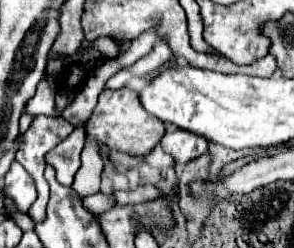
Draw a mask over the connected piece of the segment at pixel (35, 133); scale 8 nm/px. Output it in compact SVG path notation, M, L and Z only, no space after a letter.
M36 116L26 132L22 142L18 144L20 150L16 152L16 160L26 168L26 172L34 178L38 198L30 206L28 216L34 222L42 222L46 218L46 204L48 204L48 184L44 180L44 154L58 146L64 138L72 134L74 126L62 118L50 116Z

